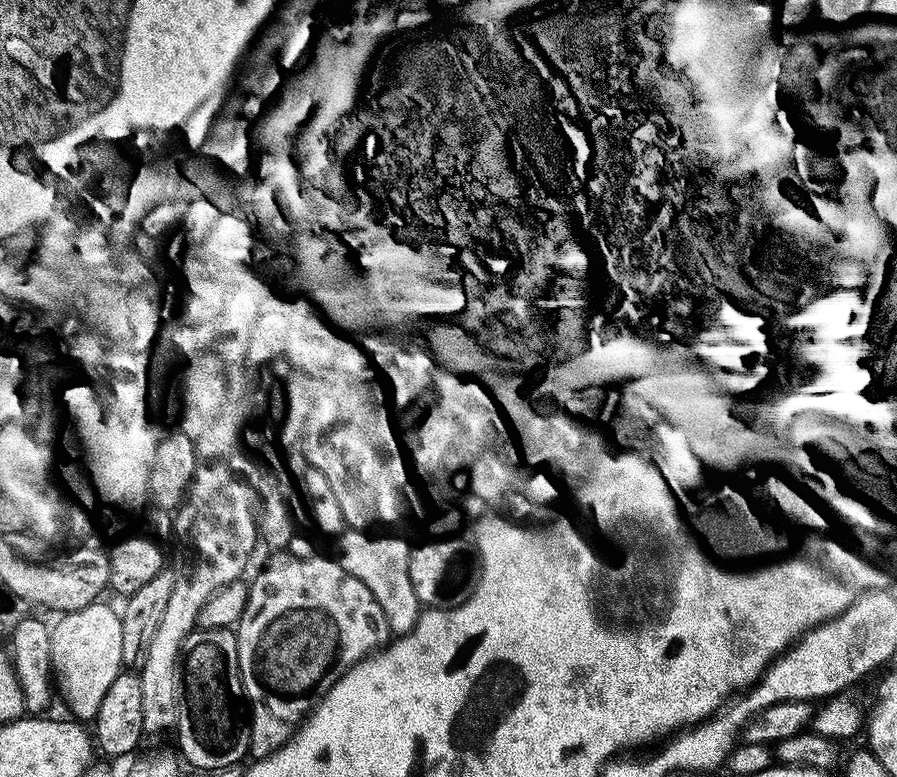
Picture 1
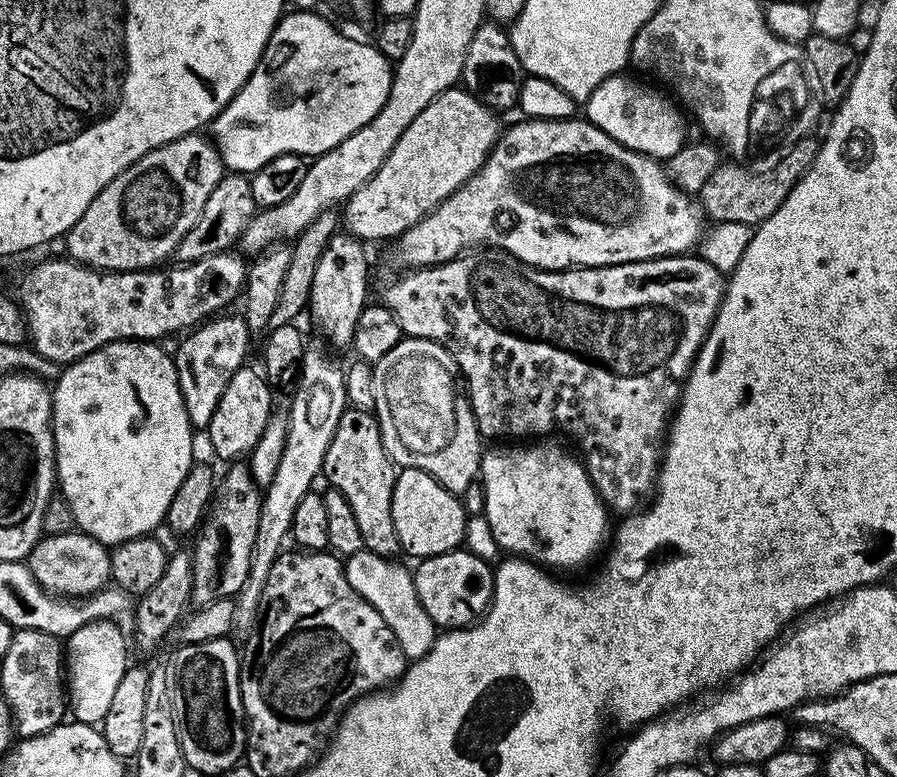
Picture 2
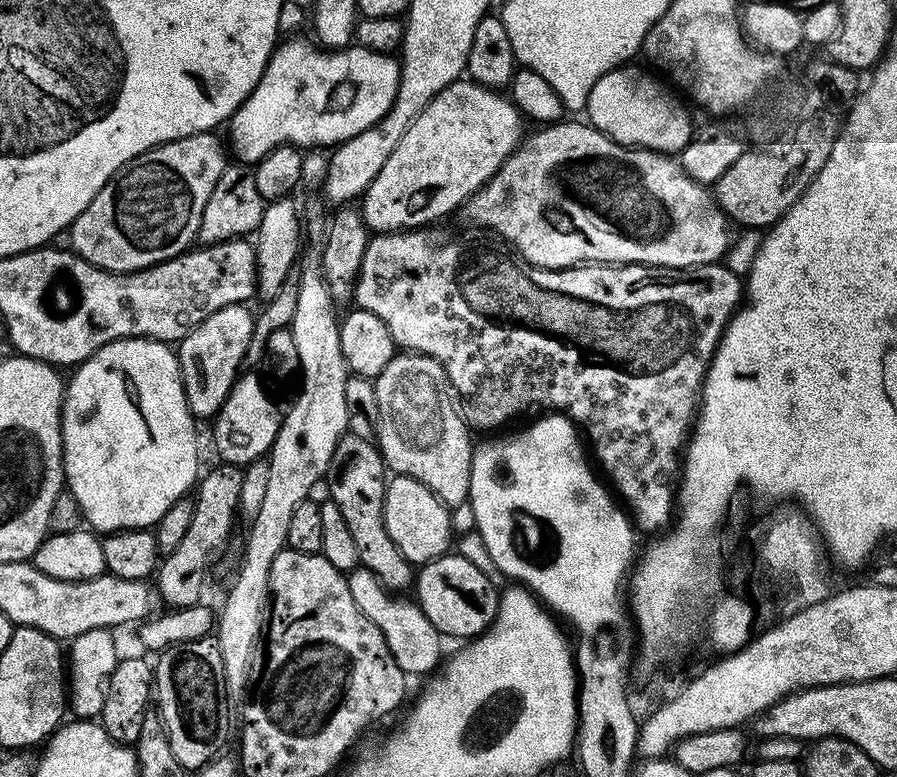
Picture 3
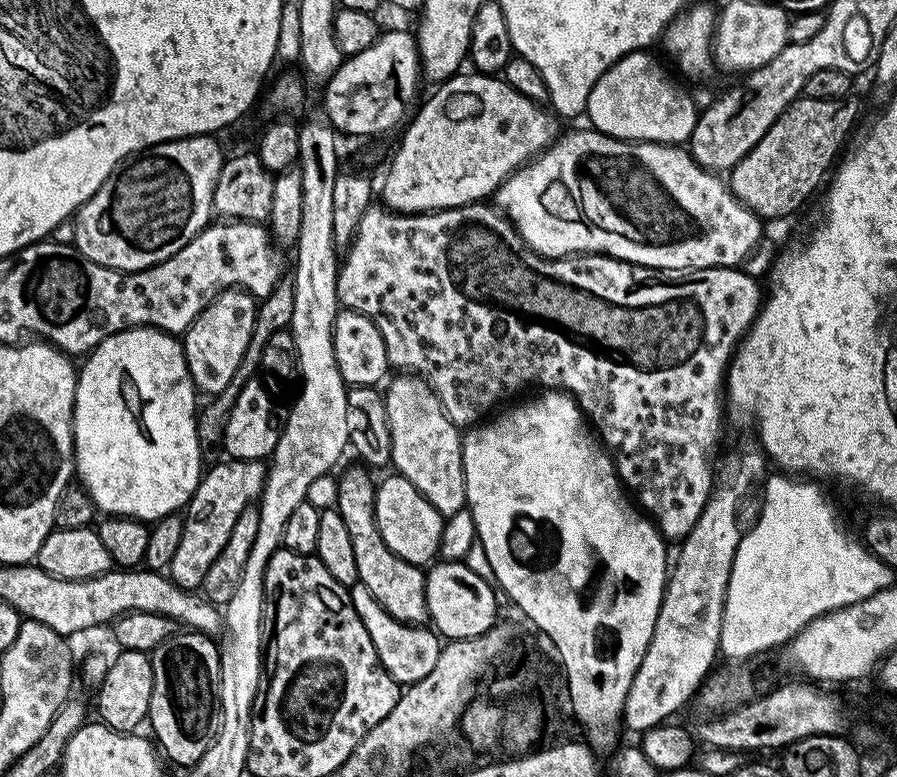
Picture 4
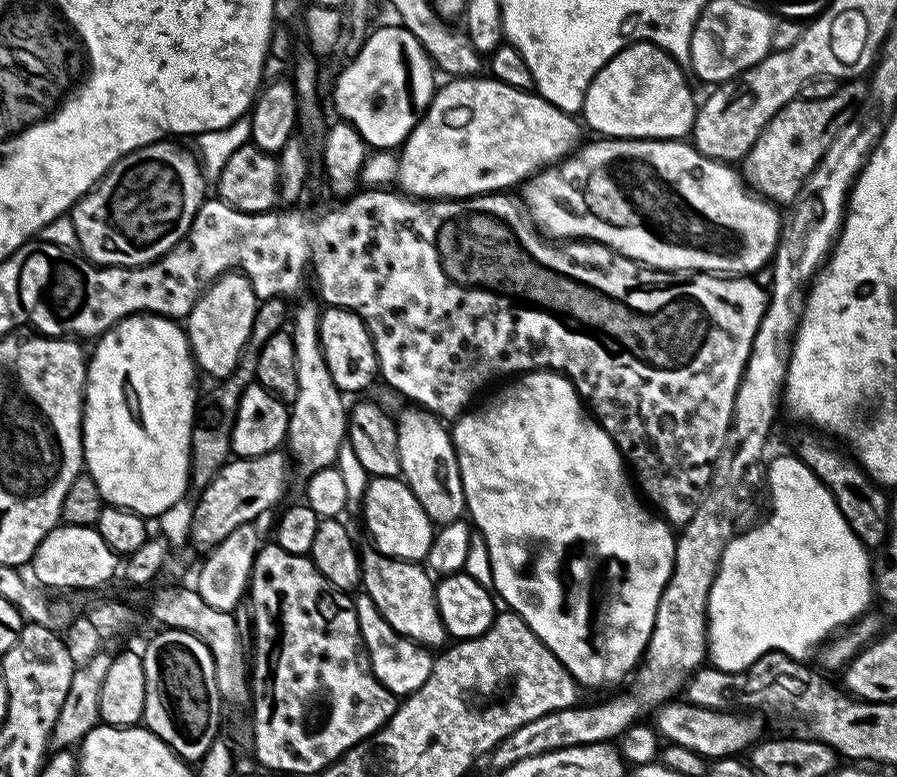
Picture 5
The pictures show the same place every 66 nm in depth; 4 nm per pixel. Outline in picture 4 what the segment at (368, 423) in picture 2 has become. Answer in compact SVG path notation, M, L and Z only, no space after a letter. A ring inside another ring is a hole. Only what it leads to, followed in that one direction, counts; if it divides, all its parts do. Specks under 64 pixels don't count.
M359 467L348 468L339 474L336 509L350 536L359 583L364 584L375 600L393 617L396 615L396 608L392 608L388 592L396 592L396 588L404 592L404 588L412 588L412 596L416 596L416 588L420 588L422 600L425 598L425 573L419 565L406 563L386 546L376 522L376 490L371 476L373 473L367 467Z

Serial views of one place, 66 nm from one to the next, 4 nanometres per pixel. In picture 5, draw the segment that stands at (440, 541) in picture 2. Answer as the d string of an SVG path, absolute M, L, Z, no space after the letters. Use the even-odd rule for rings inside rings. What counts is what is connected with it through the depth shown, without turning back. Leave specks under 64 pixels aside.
M394 476L369 479L364 492L364 524L372 535L371 547L395 560L420 562L427 557L434 537L434 523L410 486Z

